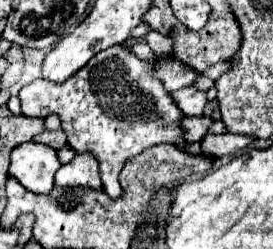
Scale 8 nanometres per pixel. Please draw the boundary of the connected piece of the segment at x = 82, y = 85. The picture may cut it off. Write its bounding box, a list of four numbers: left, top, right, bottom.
[19,44,189,198]

